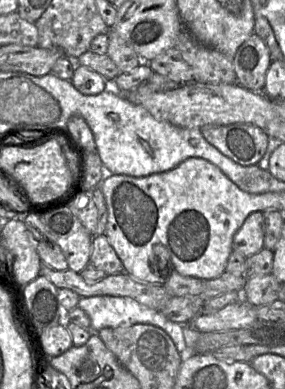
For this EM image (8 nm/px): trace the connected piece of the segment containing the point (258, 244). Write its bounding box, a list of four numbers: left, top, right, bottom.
[232,212,264,258]

